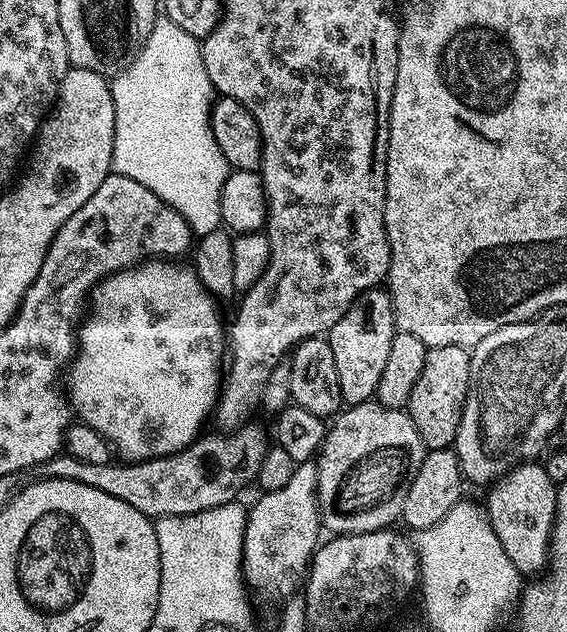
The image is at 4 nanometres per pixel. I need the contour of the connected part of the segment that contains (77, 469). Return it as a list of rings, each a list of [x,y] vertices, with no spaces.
[[[248,423],[242,425],[240,429],[234,430],[230,435],[219,435],[223,437],[207,437],[208,435],[200,436],[187,449],[182,449],[179,453],[174,453],[168,457],[154,457],[149,461],[139,461],[136,463],[112,463],[106,465],[105,463],[81,463],[81,459],[71,457],[65,451],[60,453],[58,457],[49,459],[44,465],[38,466],[37,473],[40,478],[48,479],[69,479],[77,483],[85,483],[85,487],[97,487],[97,491],[105,491],[105,495],[113,495],[113,499],[125,499],[125,503],[129,503],[129,507],[137,507],[137,511],[141,511],[147,517],[158,519],[160,517],[184,517],[185,515],[193,515],[201,511],[209,511],[213,507],[221,507],[227,505],[229,502],[236,500],[240,495],[239,492],[246,487],[247,484],[254,482],[261,471],[261,461],[265,459],[269,448],[269,433],[262,429],[256,423]]]

